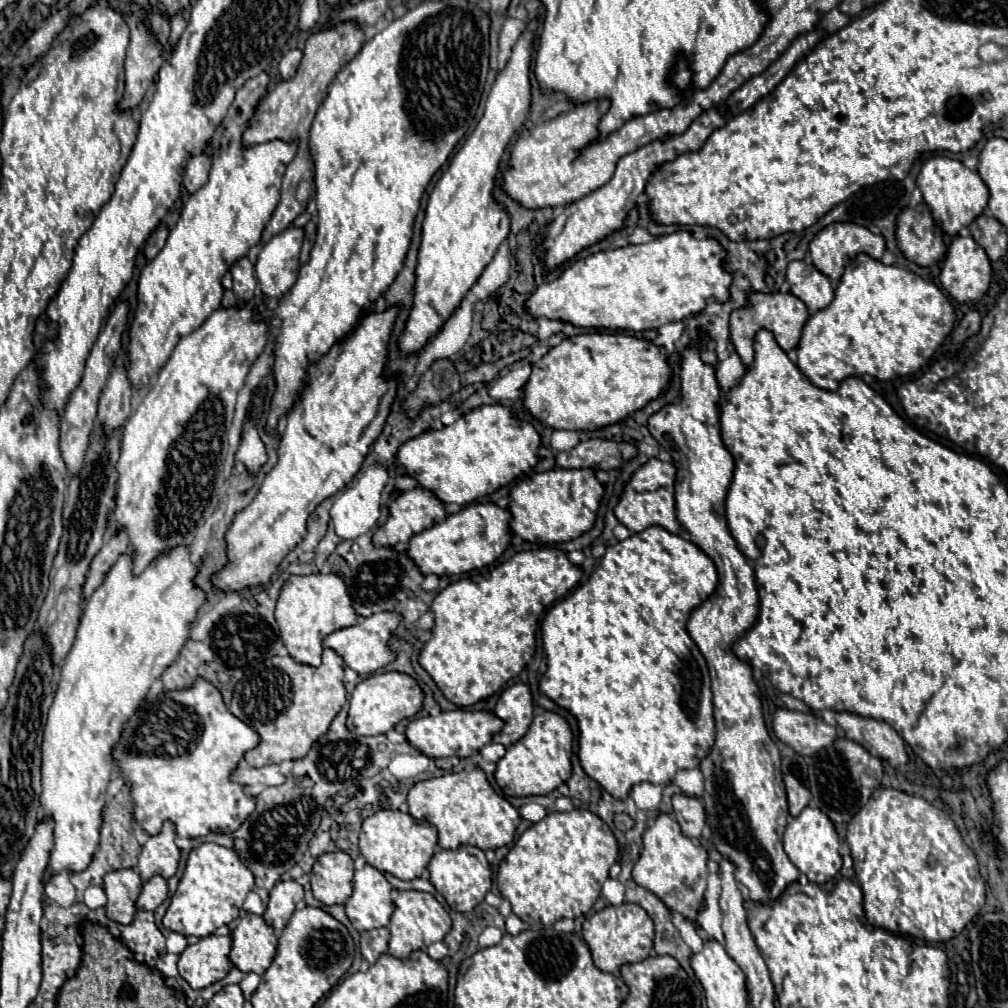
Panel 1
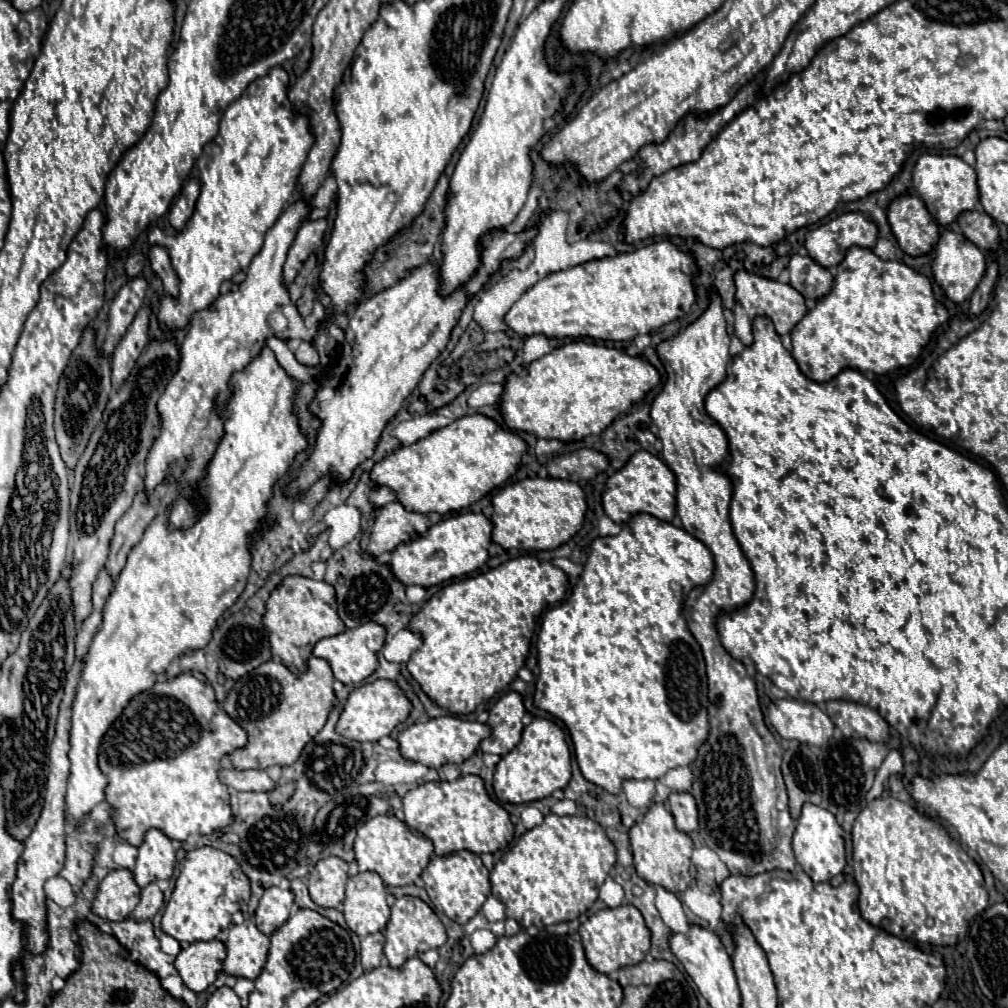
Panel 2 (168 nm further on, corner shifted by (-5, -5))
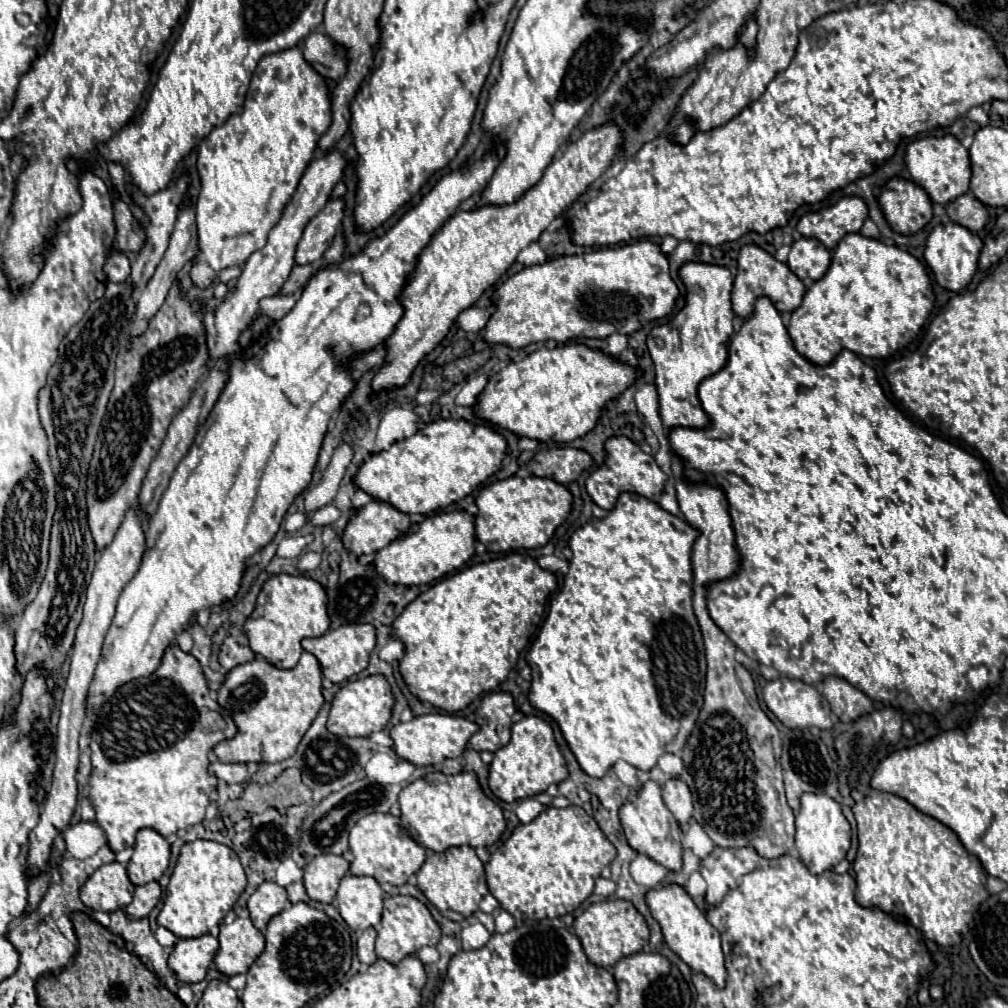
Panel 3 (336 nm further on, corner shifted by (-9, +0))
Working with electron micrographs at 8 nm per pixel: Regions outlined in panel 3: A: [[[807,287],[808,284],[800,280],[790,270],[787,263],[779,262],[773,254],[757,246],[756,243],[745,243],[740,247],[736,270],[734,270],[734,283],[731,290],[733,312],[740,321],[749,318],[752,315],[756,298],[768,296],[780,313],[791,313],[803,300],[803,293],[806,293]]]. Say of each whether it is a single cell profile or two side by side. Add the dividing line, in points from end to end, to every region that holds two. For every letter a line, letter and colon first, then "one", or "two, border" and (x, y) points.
A: one

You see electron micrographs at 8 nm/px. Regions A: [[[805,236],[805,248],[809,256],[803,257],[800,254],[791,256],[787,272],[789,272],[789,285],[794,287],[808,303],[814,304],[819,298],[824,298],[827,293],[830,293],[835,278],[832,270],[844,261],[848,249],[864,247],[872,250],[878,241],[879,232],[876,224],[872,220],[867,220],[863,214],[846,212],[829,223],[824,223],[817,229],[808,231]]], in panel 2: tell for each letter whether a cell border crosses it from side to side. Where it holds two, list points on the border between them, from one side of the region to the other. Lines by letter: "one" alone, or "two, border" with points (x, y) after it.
A: two, border (809, 256), (820, 264), (831, 270)

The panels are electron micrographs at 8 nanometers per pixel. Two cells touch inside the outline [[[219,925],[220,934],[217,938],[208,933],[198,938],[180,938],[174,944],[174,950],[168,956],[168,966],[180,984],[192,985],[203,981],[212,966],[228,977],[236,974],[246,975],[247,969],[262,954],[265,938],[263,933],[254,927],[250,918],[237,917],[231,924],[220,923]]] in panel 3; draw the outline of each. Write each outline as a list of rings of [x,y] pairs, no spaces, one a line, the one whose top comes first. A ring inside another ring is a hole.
[[[237,917],[231,924],[219,925],[219,948],[214,955],[212,966],[228,977],[236,974],[246,975],[247,969],[263,952],[263,933],[254,927],[250,918]]]
[[[209,933],[198,938],[180,938],[168,956],[168,966],[180,984],[199,983],[212,967],[218,948],[218,937]]]

